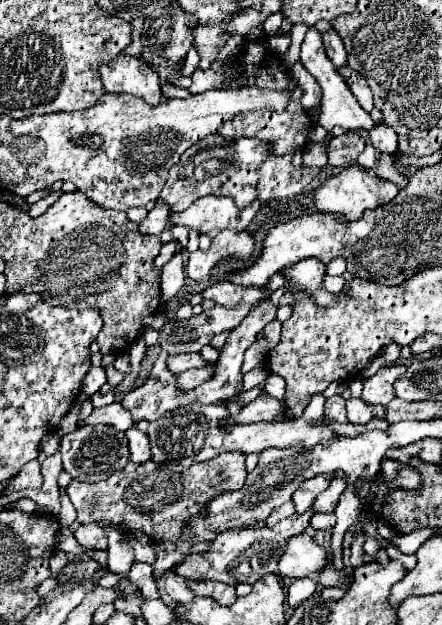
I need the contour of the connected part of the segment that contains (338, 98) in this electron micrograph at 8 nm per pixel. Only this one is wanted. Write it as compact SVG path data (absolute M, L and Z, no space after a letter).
M309 29L302 43L302 53L300 53L301 62L304 63L305 69L318 81L318 85L322 87L322 103L320 103L320 117L318 117L318 125L322 125L326 131L330 131L332 127L340 126L344 129L364 129L364 131L372 131L372 127L376 127L378 123L372 121L372 117L360 107L358 99L352 95L352 91L348 89L348 85L344 83L344 77L332 67L330 59L324 55L324 45L320 39L320 33L316 29Z

